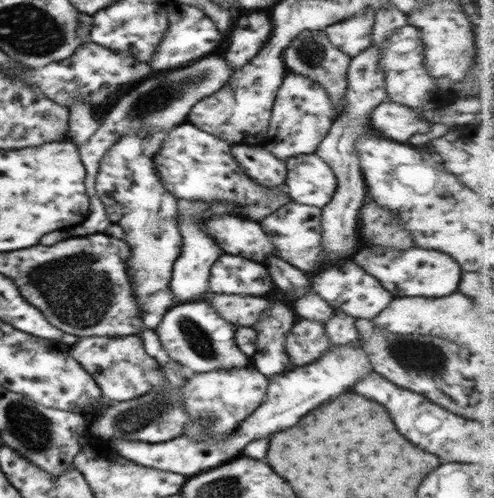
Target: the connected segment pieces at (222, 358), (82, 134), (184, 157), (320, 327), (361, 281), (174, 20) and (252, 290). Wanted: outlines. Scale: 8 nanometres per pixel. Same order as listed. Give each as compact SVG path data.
M198 300L169 308L154 332L160 337L160 343L172 360L196 373L204 373L218 368L230 370L251 366L251 359L238 348L234 330L236 326L216 314L211 304Z
M74 101L69 106L69 138L76 146L85 143L99 127L99 118L94 116L87 102Z
M184 122L167 132L163 144L154 156L155 169L159 174L160 182L174 197L192 202L214 202L214 200L228 200L246 206L242 212L248 220L262 220L274 210L290 203L287 190L282 194L266 194L258 188L247 174L242 172L239 162L236 162L231 153L229 142L212 134L208 134L192 123Z
M300 320L287 335L285 351L294 367L316 362L330 347L325 325L315 320Z
M346 259L324 270L311 279L311 290L320 295L333 309L339 308L357 319L372 321L392 302L392 294L380 286L376 278L366 274L360 266Z
M180 3L170 12L168 18L170 18L168 30L164 33L164 38L149 63L154 73L165 73L188 66L206 55L220 50L220 46L223 46L225 42L224 34L218 30L214 21L201 8Z
M224 254L210 272L210 291L218 294L262 296L274 289L268 268L242 256Z

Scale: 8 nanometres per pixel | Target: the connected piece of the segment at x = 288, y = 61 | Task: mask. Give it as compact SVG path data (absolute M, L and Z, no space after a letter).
M312 29L299 32L298 36L295 36L283 50L283 61L287 72L315 79L320 86L323 86L331 103L335 106L336 118L345 112L345 92L348 84L347 70L351 59L349 54L342 52L329 41L324 31Z

